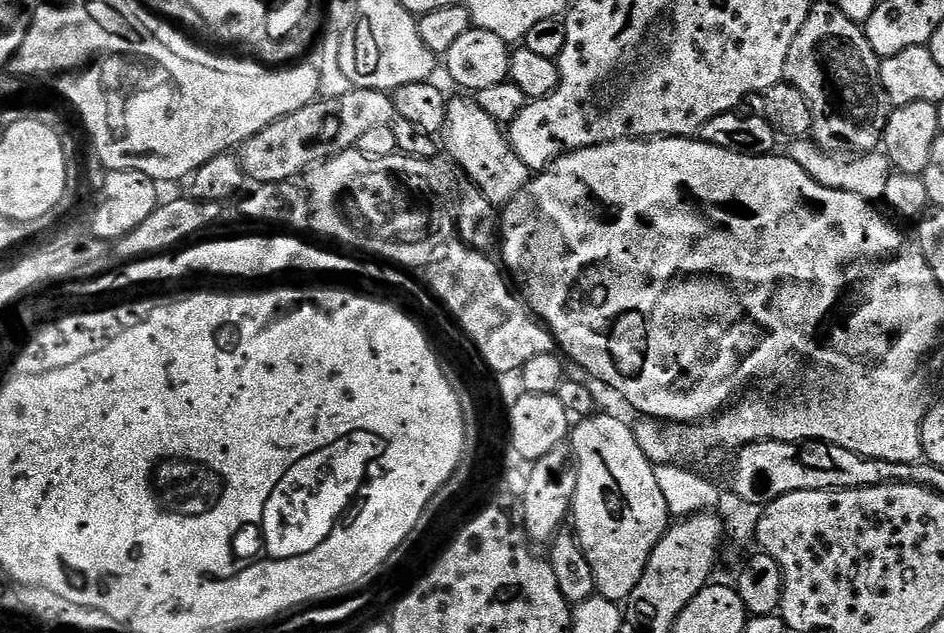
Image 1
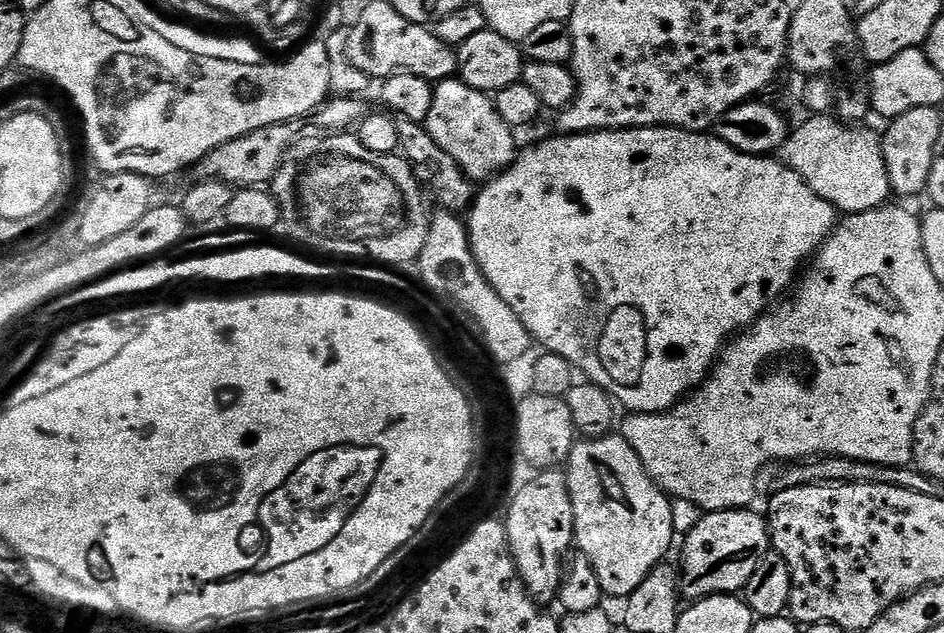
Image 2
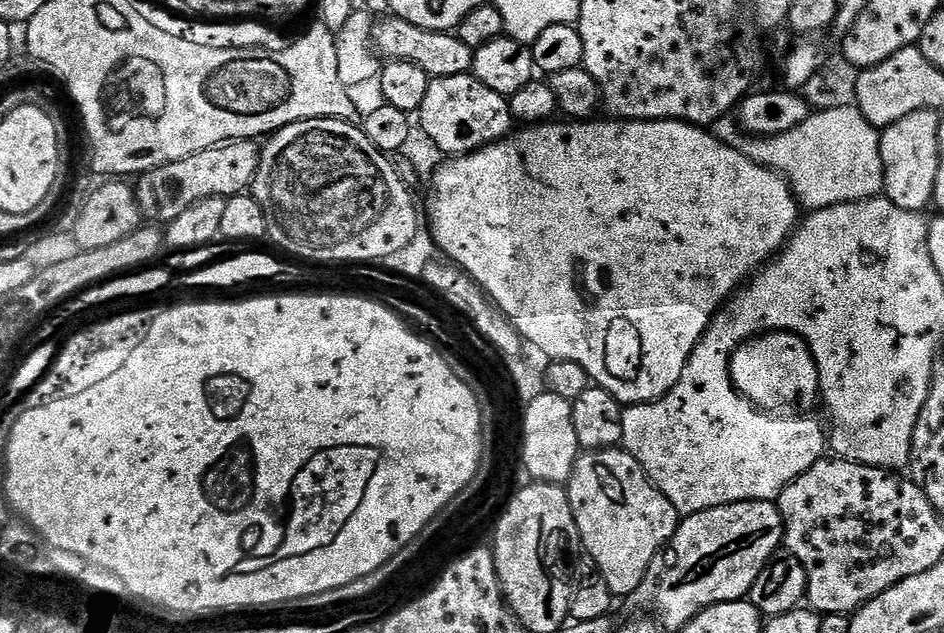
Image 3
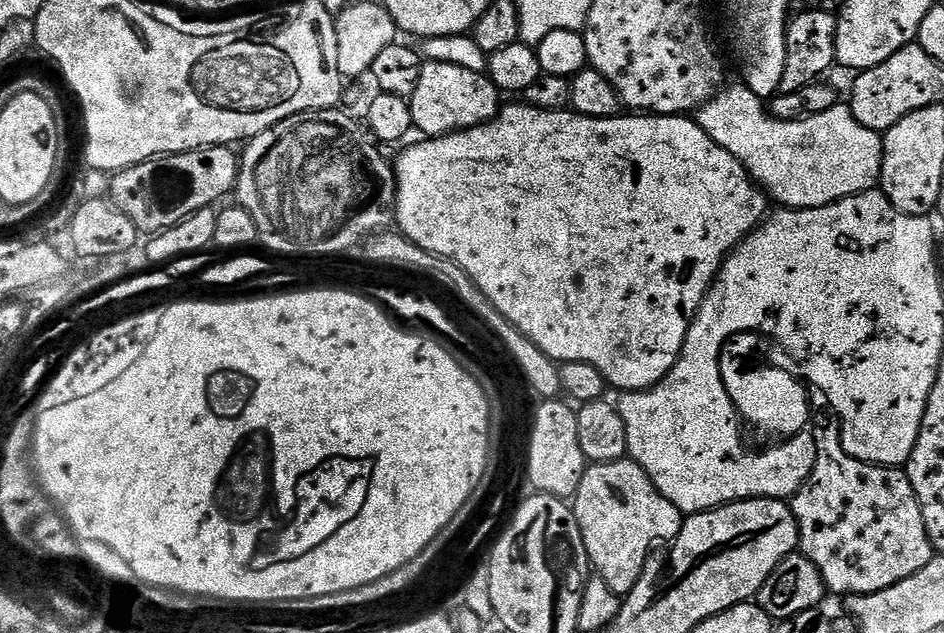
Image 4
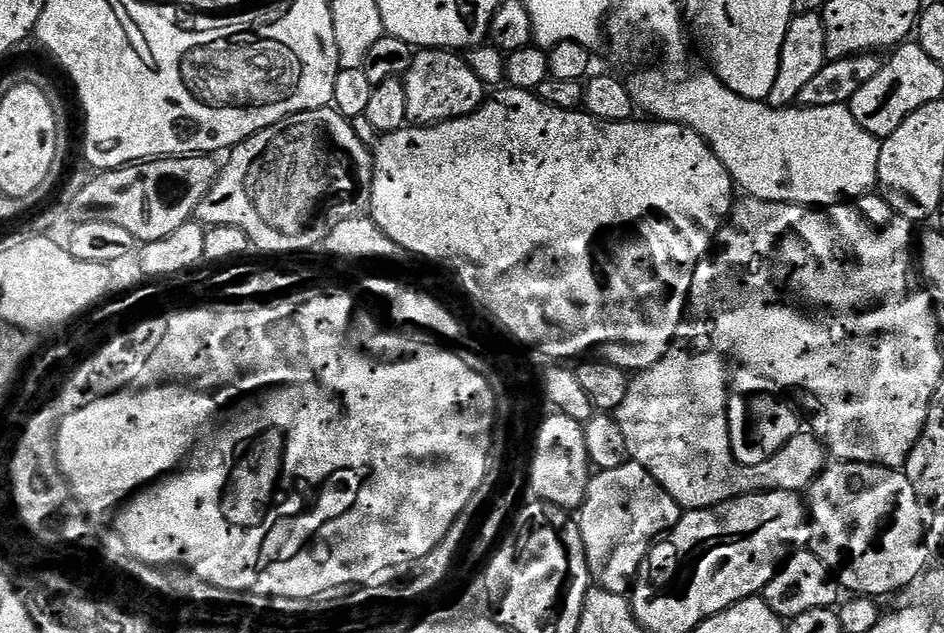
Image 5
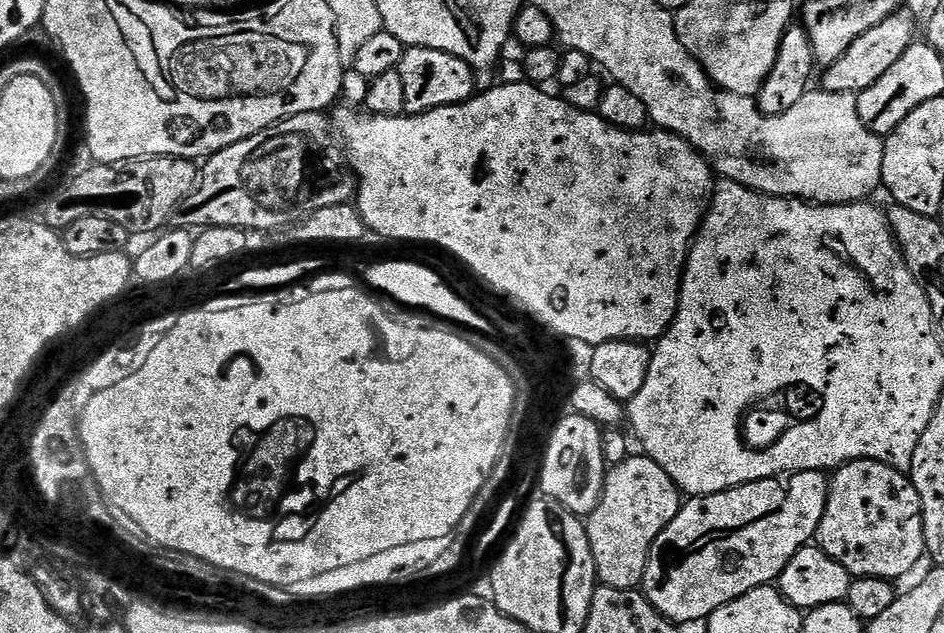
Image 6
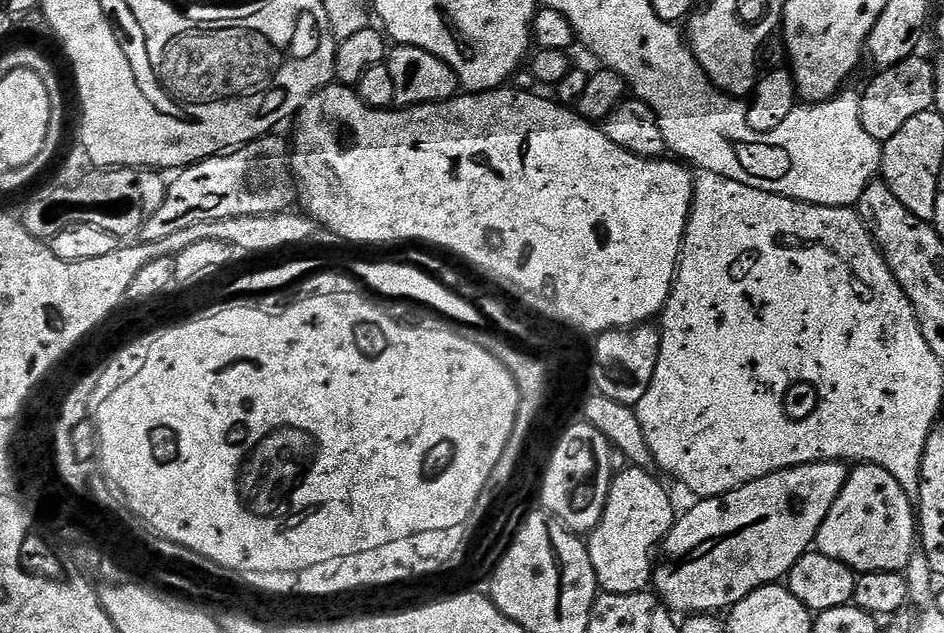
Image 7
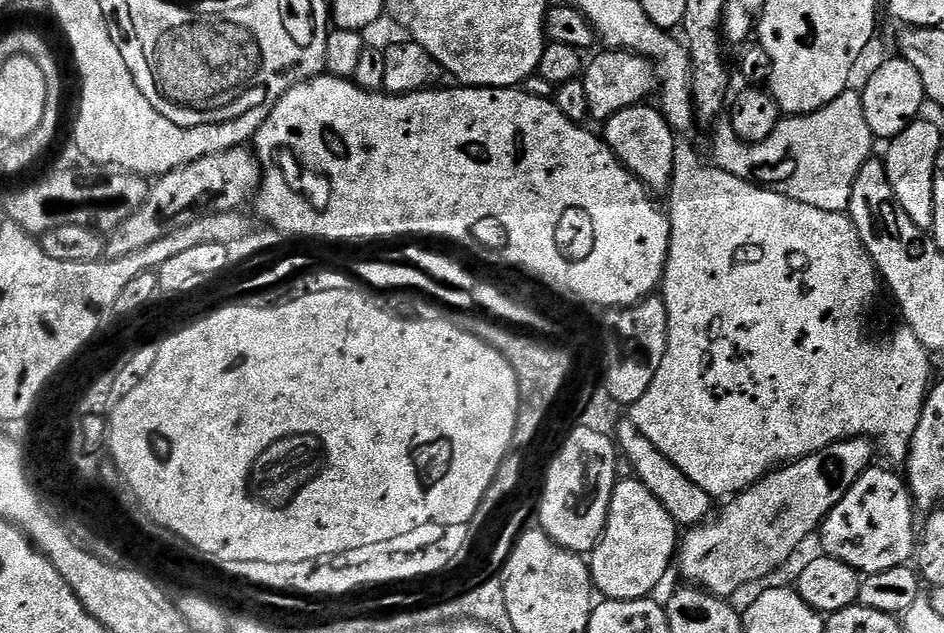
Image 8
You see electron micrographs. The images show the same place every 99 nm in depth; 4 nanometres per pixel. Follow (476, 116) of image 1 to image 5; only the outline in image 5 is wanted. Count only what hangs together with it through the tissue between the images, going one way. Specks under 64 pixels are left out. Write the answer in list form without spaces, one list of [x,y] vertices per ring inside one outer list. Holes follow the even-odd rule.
[[[426,48],[417,51],[402,79],[408,119],[420,126],[440,124],[443,120],[453,120],[455,116],[469,116],[486,100],[485,84],[474,70],[470,70],[467,59],[452,50]]]

